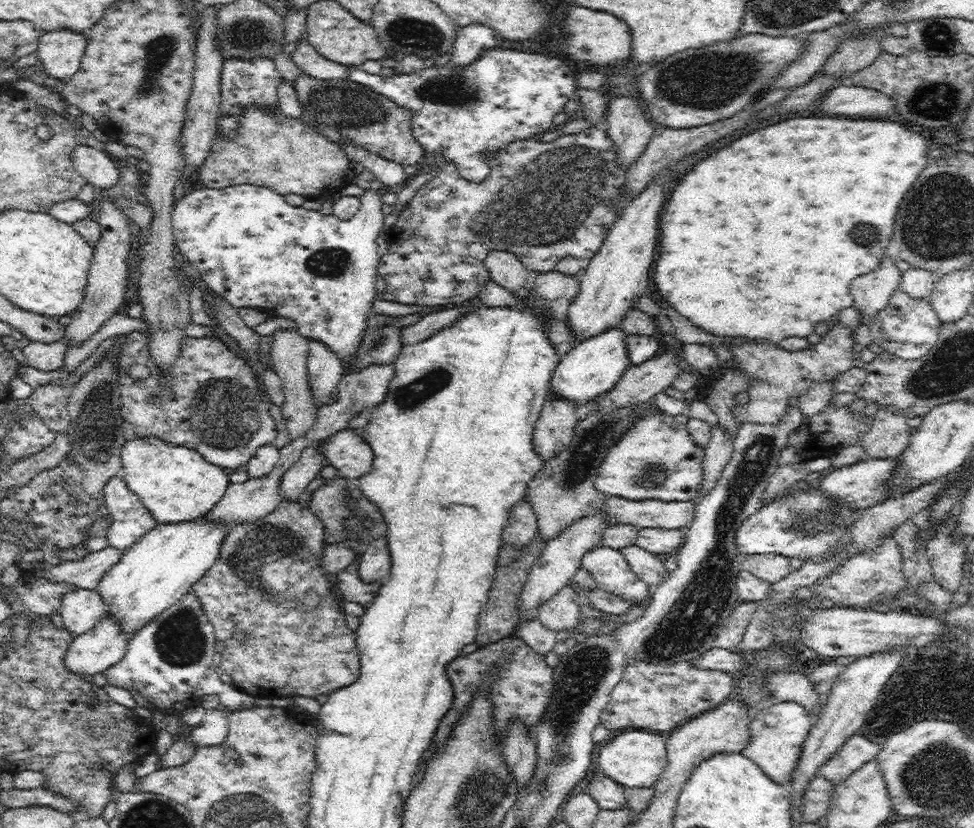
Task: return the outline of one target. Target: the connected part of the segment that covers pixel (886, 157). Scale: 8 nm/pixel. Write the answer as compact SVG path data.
M792 118L780 124L766 126L734 140L730 146L718 150L714 156L698 162L692 172L674 188L668 208L660 216L660 260L656 262L654 282L662 296L684 316L688 316L696 326L714 336L746 336L746 338L766 338L784 340L788 336L810 336L818 322L836 316L840 310L852 306L852 296L848 286L854 278L864 276L880 266L882 254L887 254L886 246L894 228L894 214L902 202L902 196L910 190L918 174L924 170L928 158L928 142L898 122L890 120L846 120L846 118Z

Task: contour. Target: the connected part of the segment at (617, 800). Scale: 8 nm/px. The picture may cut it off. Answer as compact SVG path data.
M595 775L586 791L596 800L600 809L616 810L627 804L623 786L608 775Z

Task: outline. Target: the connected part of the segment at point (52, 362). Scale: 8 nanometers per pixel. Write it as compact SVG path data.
M66 336L62 337L60 341L50 344L31 341L22 348L26 365L33 366L38 370L42 370L42 372L60 369L64 364L67 351L68 341L66 341Z

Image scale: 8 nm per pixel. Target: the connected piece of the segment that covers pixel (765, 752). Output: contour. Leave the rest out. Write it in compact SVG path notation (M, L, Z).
M775 701L770 707L753 712L749 724L750 740L741 753L755 762L774 782L790 782L814 719L798 702Z

